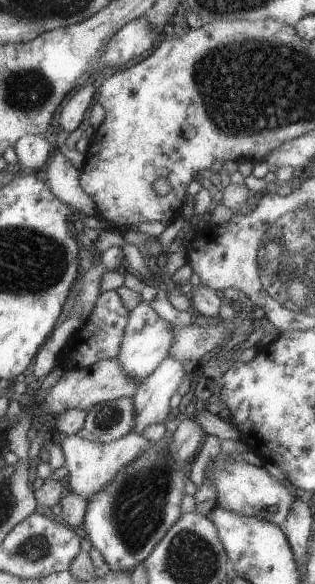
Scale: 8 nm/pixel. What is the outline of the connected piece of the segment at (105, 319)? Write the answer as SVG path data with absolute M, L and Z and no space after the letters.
M116 290L101 293L94 304L94 309L87 317L86 323L78 328L60 355L63 368L70 371L76 368L91 367L100 360L114 359L116 353L121 350L122 338L129 322L130 312L131 310L123 303Z

